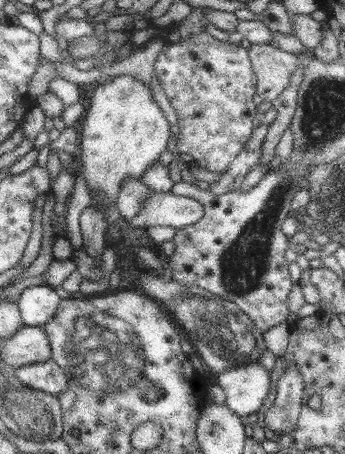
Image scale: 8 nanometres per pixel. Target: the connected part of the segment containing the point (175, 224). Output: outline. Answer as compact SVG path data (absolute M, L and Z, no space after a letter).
M154 193L146 197L142 211L130 219L132 228L146 231L148 227L171 227L174 230L182 229L196 223L203 218L203 205L195 200L174 196L172 193Z

